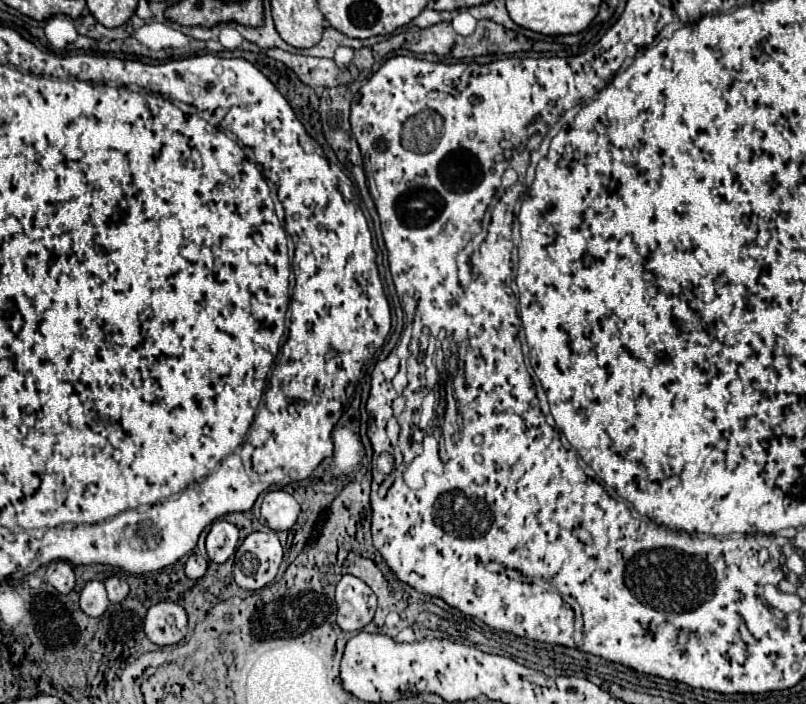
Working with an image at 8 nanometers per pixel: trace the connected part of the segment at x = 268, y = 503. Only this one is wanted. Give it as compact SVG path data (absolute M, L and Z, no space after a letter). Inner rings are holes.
M274 489L264 497L260 515L265 525L268 525L272 531L286 531L296 523L300 515L300 505L290 493Z

